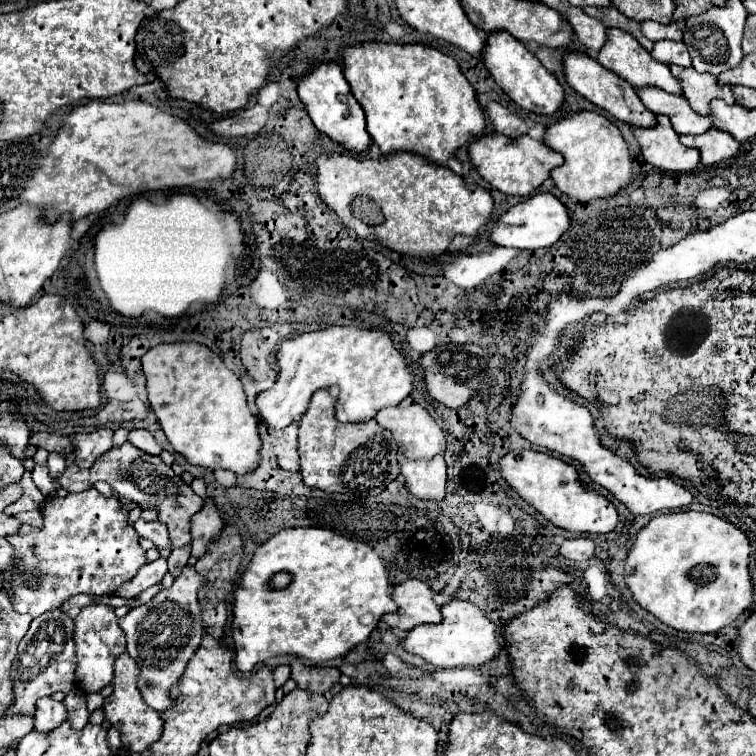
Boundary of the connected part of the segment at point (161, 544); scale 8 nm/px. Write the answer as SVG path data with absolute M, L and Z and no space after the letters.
M138 519L136 525L134 525L136 533L140 537L146 537L150 539L158 549L170 549L170 539L168 539L168 531L166 531L166 525L162 525L160 521L142 521Z

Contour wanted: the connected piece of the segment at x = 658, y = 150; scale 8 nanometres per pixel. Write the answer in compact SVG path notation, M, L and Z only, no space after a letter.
M658 115L658 125L652 129L634 129L634 137L644 159L658 169L688 173L700 165L700 151L680 143L680 135L666 115Z

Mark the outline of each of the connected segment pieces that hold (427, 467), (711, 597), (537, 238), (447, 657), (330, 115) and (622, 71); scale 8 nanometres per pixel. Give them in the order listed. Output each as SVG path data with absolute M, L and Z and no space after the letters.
M412 401L380 409L374 417L382 427L392 431L398 445L398 463L406 489L418 499L444 499L446 495L446 437L428 411Z
M700 511L654 517L640 529L626 559L626 583L646 611L672 629L714 633L734 623L752 603L750 539L728 519Z
M536 193L530 199L524 199L518 205L510 207L500 217L500 223L494 227L490 239L500 247L536 251L552 247L568 229L570 229L570 217L566 213L566 207L552 193Z
M452 599L448 605L442 605L444 621L440 625L418 625L414 627L408 637L402 641L404 649L410 653L420 655L424 661L440 667L472 667L482 665L498 657L502 643L498 643L496 635L496 623L492 623L480 607L474 607L474 603Z
M324 63L316 65L304 79L298 81L298 95L320 133L326 133L334 143L342 145L350 153L364 153L368 151L372 139L366 131L364 111L354 99L348 81L344 79L342 65L338 63Z
M608 29L608 41L606 45L600 49L598 53L598 61L608 67L610 71L614 71L618 77L622 77L624 81L628 81L634 89L640 87L660 87L672 95L682 95L682 87L680 81L670 73L670 69L658 61L654 61L650 57L650 53L640 47L640 43L636 43L636 39L632 35L628 35L626 31L620 29Z

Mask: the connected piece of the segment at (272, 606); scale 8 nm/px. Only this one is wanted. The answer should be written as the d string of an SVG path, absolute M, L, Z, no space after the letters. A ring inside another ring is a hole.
M292 527L272 535L254 553L240 585L234 593L232 639L236 651L236 667L242 673L252 671L258 663L274 655L300 655L312 663L322 663L348 653L378 627L384 613L396 611L390 595L390 583L384 559L364 541L354 541L342 533L324 527ZM278 571L292 573L292 583L284 589L270 587L270 579Z

